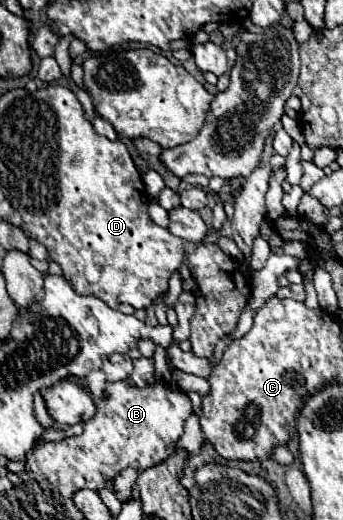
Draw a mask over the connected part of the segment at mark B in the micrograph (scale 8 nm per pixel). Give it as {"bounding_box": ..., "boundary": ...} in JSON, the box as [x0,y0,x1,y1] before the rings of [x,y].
{"bounding_box":[26,381,192,497],"boundary":[[[128,381],[108,383],[106,389],[102,391],[102,395],[98,397],[98,411],[96,411],[94,419],[90,419],[84,425],[82,435],[70,437],[70,439],[64,439],[58,443],[44,443],[42,447],[30,451],[26,471],[30,471],[34,475],[42,493],[46,493],[46,497],[50,497],[50,493],[54,493],[54,485],[64,485],[66,497],[68,497],[70,481],[74,477],[84,477],[88,467],[94,467],[94,463],[98,463],[102,459],[102,463],[110,463],[110,487],[112,487],[112,479],[118,475],[118,471],[122,471],[126,467],[144,471],[148,467],[158,465],[168,455],[172,455],[174,443],[184,433],[184,423],[190,415],[192,415],[192,405],[190,405],[190,399],[186,393],[174,393],[172,389],[166,389],[160,383],[146,385],[146,387],[136,387],[136,385],[130,385]]]}

